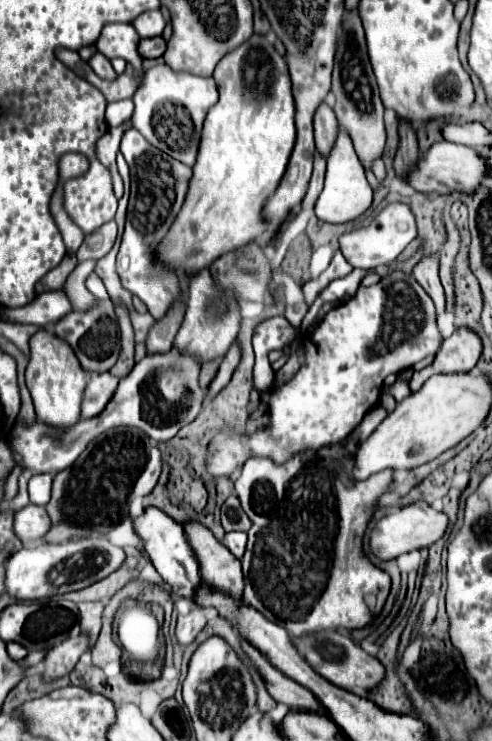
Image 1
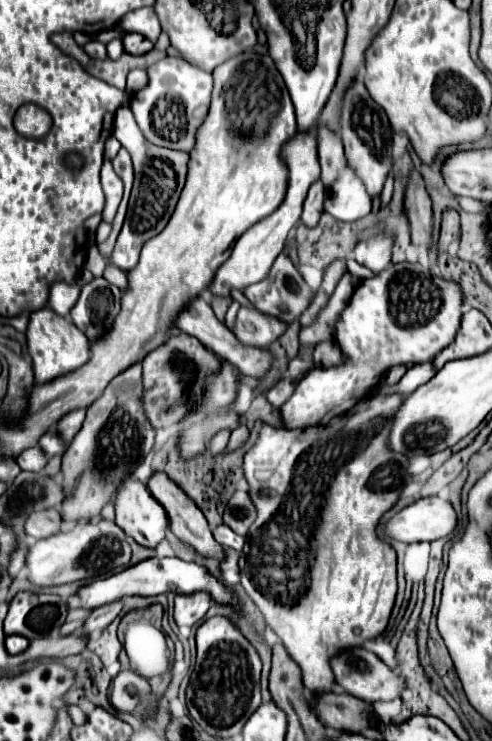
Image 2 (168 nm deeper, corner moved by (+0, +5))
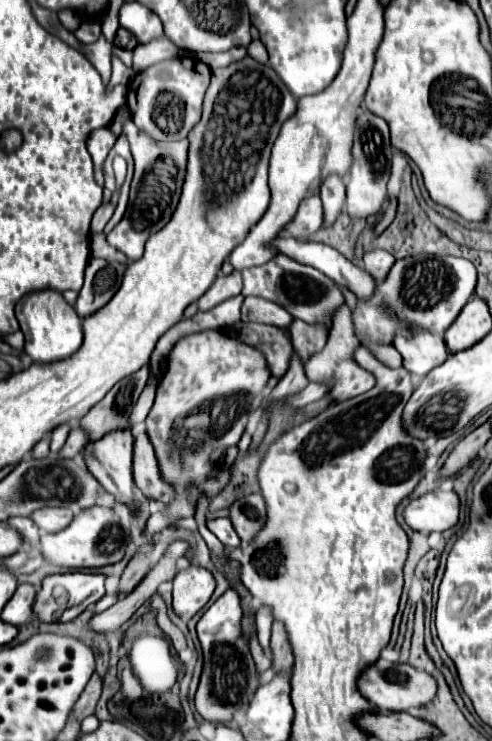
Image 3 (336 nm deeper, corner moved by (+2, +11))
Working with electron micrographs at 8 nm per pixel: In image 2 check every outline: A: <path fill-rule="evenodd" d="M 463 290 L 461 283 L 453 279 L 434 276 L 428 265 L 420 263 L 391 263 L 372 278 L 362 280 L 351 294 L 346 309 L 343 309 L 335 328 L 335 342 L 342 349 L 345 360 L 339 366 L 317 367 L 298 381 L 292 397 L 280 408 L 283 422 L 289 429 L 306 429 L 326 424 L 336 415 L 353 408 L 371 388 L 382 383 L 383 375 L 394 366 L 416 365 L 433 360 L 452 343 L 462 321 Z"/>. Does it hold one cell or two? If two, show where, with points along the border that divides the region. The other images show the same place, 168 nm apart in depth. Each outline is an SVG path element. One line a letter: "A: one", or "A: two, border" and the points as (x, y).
A: one

